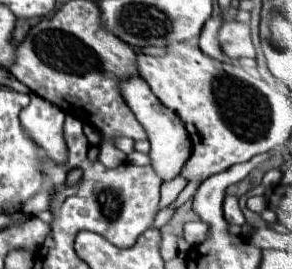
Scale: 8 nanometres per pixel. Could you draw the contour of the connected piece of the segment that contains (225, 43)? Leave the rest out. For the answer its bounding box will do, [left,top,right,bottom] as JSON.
[218,21,254,59]

